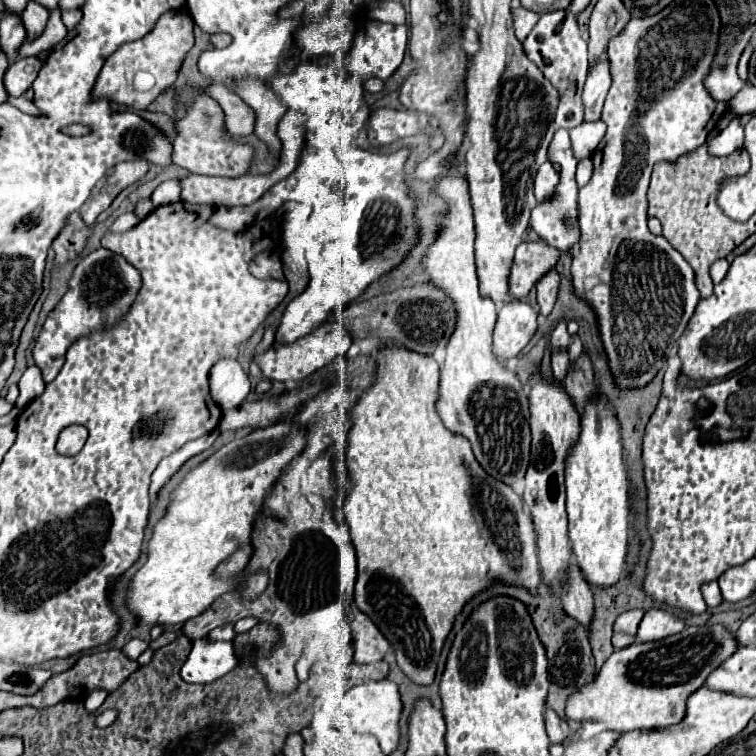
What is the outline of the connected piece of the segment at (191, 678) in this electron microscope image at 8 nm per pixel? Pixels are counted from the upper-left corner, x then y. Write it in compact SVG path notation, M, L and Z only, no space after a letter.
M197 639L181 667L181 677L187 683L211 683L237 667L237 657L231 643Z

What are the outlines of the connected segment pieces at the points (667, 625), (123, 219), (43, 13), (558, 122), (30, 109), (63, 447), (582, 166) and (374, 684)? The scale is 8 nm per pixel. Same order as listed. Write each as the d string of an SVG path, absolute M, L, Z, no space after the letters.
M649 609L639 623L637 639L639 641L661 641L669 635L675 635L683 629L683 621L675 619L671 613Z
M125 213L125 215L117 217L117 221L113 223L111 231L113 231L113 233L125 233L125 231L133 229L139 221L141 221L141 217L137 217L135 213Z
M29 1L29 5L27 5L27 9L23 11L21 19L23 19L23 25L25 25L25 29L27 29L27 39L29 39L29 41L35 41L35 39L43 33L45 25L47 25L49 11L47 11L45 7Z
M569 9L551 11L539 17L537 25L523 41L525 55L543 71L545 79L555 83L559 91L559 105L555 115L555 127L573 129L583 123L583 83L589 69L589 53L587 43L581 39L581 31L577 25L577 17L571 15Z
M24 96L17 98L9 97L8 102L29 115L42 115L41 111L37 109L33 102L26 99Z
M83 425L65 427L57 439L57 451L61 455L75 455L81 451L85 441L87 441L87 429Z
M591 159L579 161L579 165L577 165L577 187L583 187L591 179L591 173L593 173Z
M389 679L367 681L367 683L361 683L361 685L355 685L345 693L345 703L347 703L345 707L349 709L349 719L351 719L351 725L355 727L355 731L373 733L379 741L381 751L385 755L389 755L397 747L397 739L399 739L397 721L399 721L399 715L401 715L401 699L399 699L397 685L391 683Z

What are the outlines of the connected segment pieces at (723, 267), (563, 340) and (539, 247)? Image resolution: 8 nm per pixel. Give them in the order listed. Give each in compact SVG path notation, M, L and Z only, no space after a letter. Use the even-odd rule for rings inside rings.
M727 259L715 261L715 263L711 265L711 277L713 277L713 283L715 283L715 285L717 285L717 283L719 283L719 281L725 277L727 269L729 269L729 263L727 263Z
M563 315L563 317L559 319L559 325L555 327L551 339L549 339L549 347L551 347L551 349L553 349L553 347L563 347L563 349L567 349L569 343L571 343L571 337L569 337L569 333L567 333L567 317Z
M521 243L515 251L509 275L511 301L527 297L527 293L539 281L539 277L543 277L559 261L559 255L561 255L559 251L545 243ZM539 259L545 261L541 261L539 265Z

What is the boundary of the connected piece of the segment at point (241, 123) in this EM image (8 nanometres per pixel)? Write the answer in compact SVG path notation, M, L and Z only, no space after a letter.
M213 85L207 89L207 95L211 95L225 111L225 125L233 137L247 137L253 133L255 113L237 93L231 89L227 91L225 85Z

